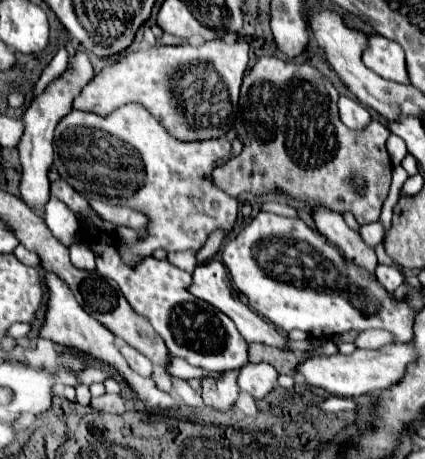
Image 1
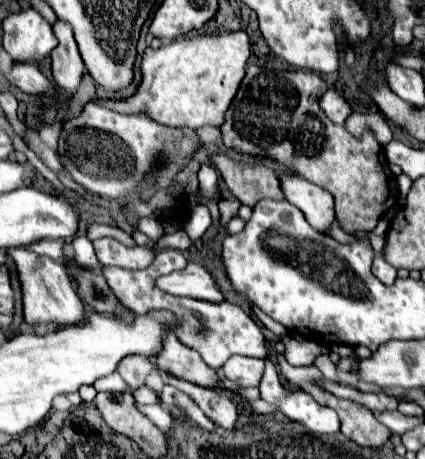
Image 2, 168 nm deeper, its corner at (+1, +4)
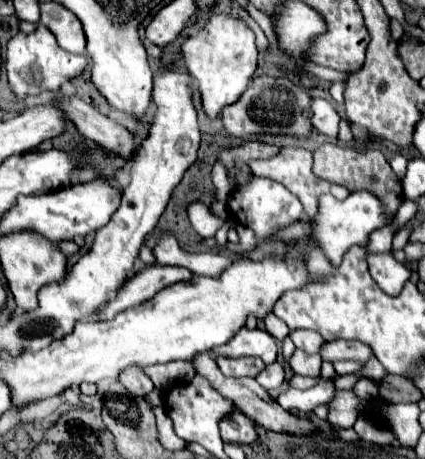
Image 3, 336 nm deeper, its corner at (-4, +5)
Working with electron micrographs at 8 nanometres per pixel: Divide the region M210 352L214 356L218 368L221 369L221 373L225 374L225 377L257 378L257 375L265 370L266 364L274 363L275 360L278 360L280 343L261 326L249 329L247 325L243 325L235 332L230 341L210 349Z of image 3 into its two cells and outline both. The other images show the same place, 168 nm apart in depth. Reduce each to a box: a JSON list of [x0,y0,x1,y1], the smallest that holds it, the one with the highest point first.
[[210,325,280,364],[216,357,265,378]]

